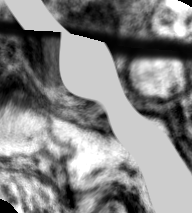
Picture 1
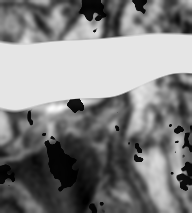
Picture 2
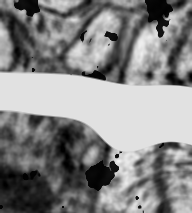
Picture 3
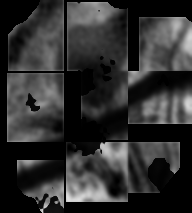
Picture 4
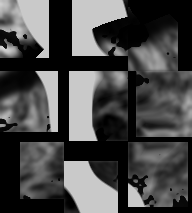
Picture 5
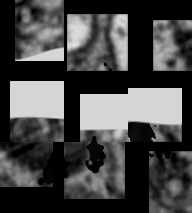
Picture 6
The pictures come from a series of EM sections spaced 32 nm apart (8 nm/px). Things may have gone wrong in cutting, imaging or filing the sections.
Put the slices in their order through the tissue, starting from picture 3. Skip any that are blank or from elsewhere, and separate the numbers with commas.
3, 6, 5, 2, 4, 1

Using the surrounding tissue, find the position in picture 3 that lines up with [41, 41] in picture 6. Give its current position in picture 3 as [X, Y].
[36, 63]

